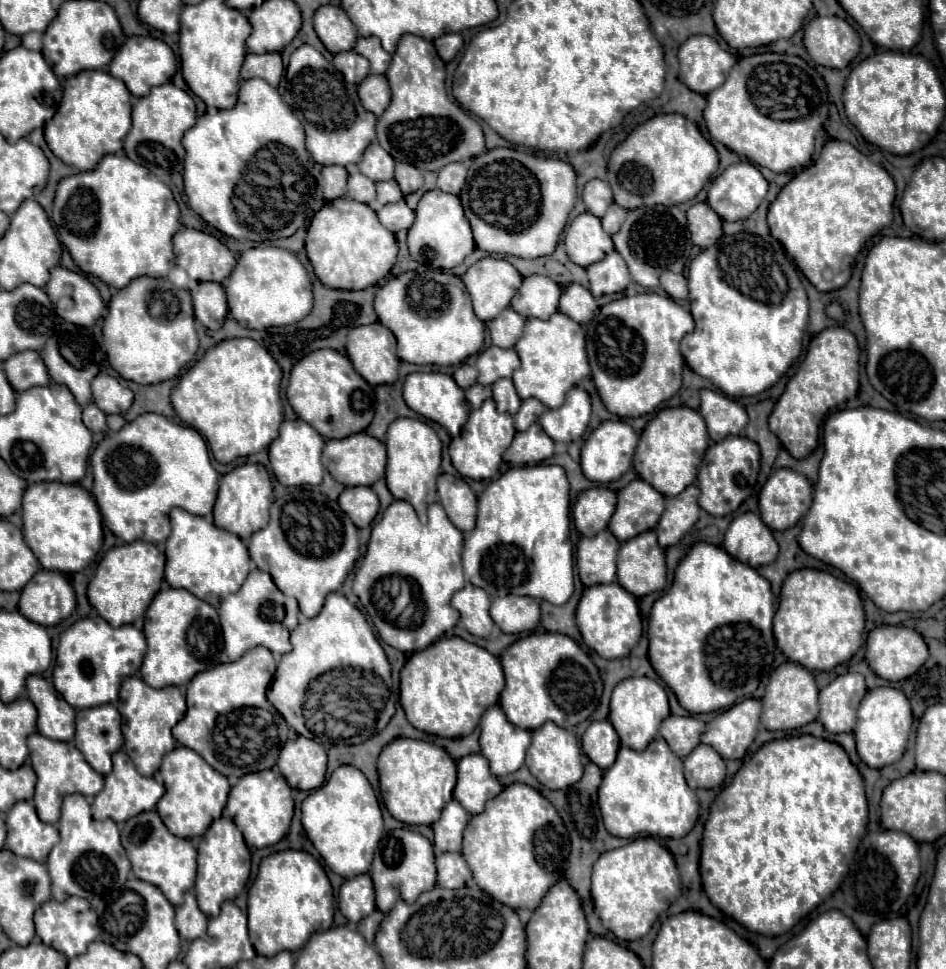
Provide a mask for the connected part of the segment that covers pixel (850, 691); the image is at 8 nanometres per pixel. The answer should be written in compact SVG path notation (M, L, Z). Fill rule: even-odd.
M859 673L837 675L823 693L819 691L819 721L831 733L853 731L857 707L867 693L865 679Z

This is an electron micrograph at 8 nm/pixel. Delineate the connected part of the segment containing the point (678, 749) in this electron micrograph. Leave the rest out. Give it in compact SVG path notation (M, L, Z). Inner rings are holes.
M669 715L659 729L663 739L669 743L671 751L681 759L687 757L699 745L699 737L703 731L705 731L703 721L695 717L679 717L679 715Z

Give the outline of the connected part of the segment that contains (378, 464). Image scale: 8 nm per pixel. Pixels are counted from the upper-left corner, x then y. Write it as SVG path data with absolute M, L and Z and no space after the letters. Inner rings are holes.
M365 431L349 435L345 439L329 439L323 449L323 465L335 481L347 487L373 485L379 477L385 475L385 445Z

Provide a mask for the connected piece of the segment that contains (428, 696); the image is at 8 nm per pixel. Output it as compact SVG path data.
M457 635L441 637L427 649L413 653L401 669L401 705L409 723L425 733L439 737L463 737L469 735L483 715L483 711L499 701L499 693L505 686L504 673L497 657L487 649L469 643Z

